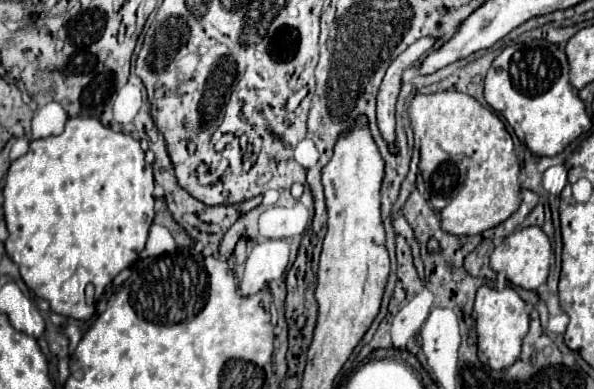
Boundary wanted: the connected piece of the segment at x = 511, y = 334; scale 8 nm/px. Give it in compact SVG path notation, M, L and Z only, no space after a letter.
M479 287L475 297L475 321L477 321L477 357L481 363L491 369L507 369L511 367L521 353L521 341L529 331L529 313L525 309L525 301L517 295L513 287L503 291Z

